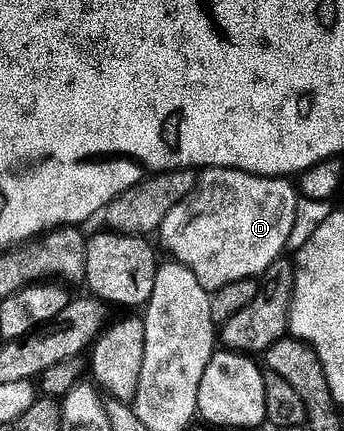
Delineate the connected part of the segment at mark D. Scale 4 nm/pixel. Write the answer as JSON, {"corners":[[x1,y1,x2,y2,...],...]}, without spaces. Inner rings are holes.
{"corners":[[222,168,205,169,200,173,194,197,186,200,180,208,175,208,164,224,173,231,179,231,183,225,192,225,192,257,196,257,196,265,188,268,193,273,204,273,204,281,224,281,224,284,230,285,261,278,274,262,281,260,294,228,299,200,297,186,290,183,268,182],[208,273,224,273,224,277,208,277]]}

